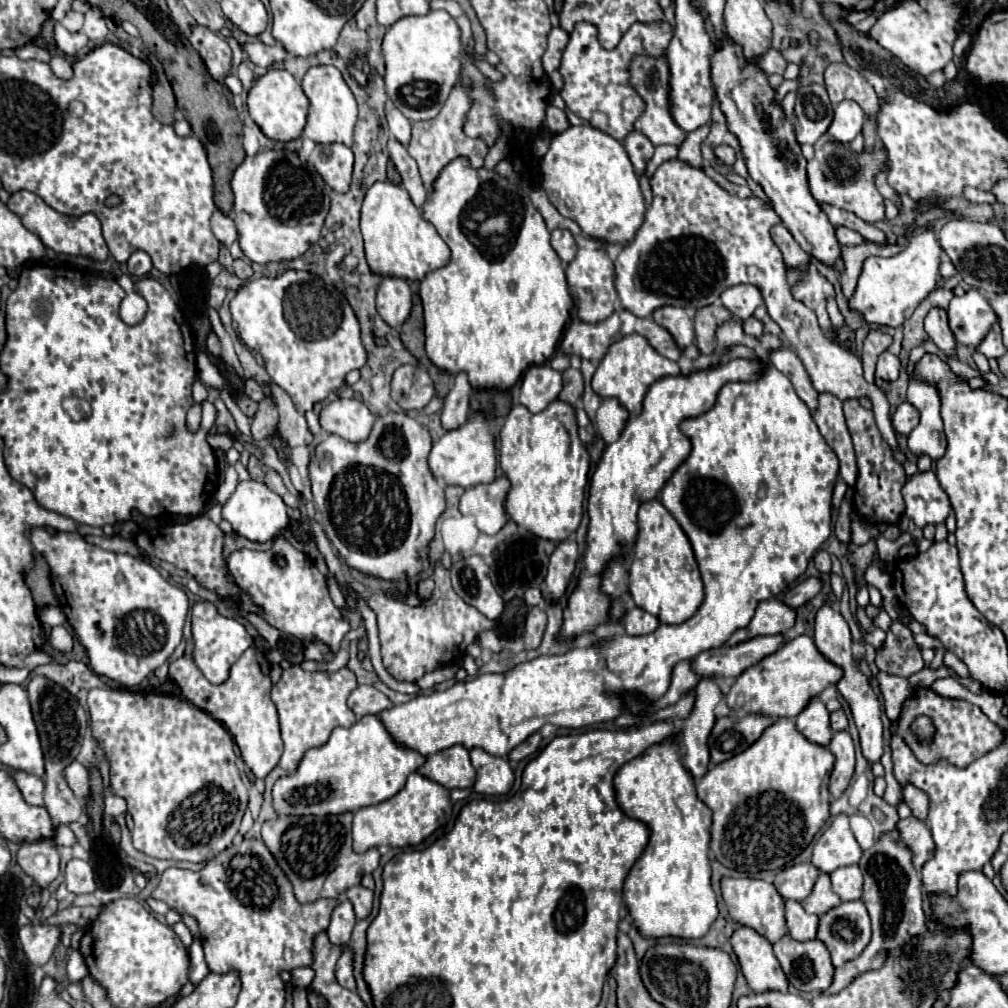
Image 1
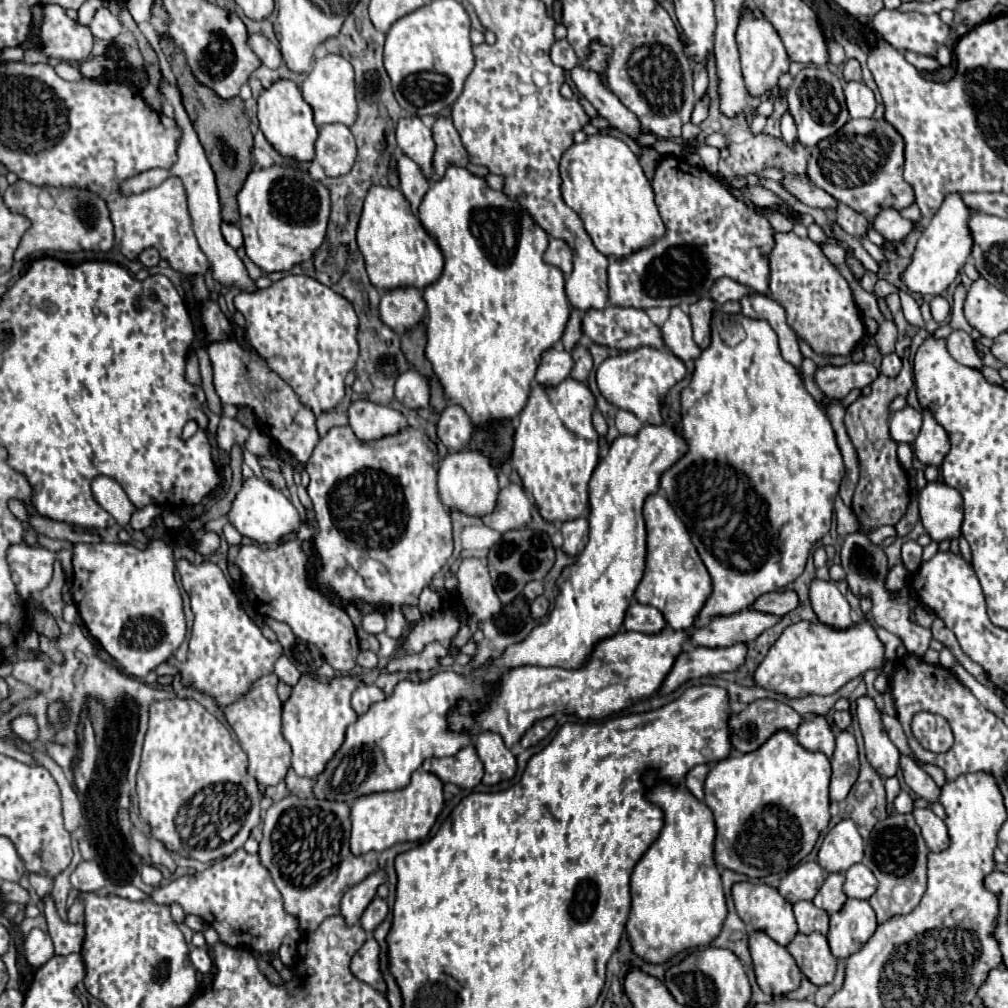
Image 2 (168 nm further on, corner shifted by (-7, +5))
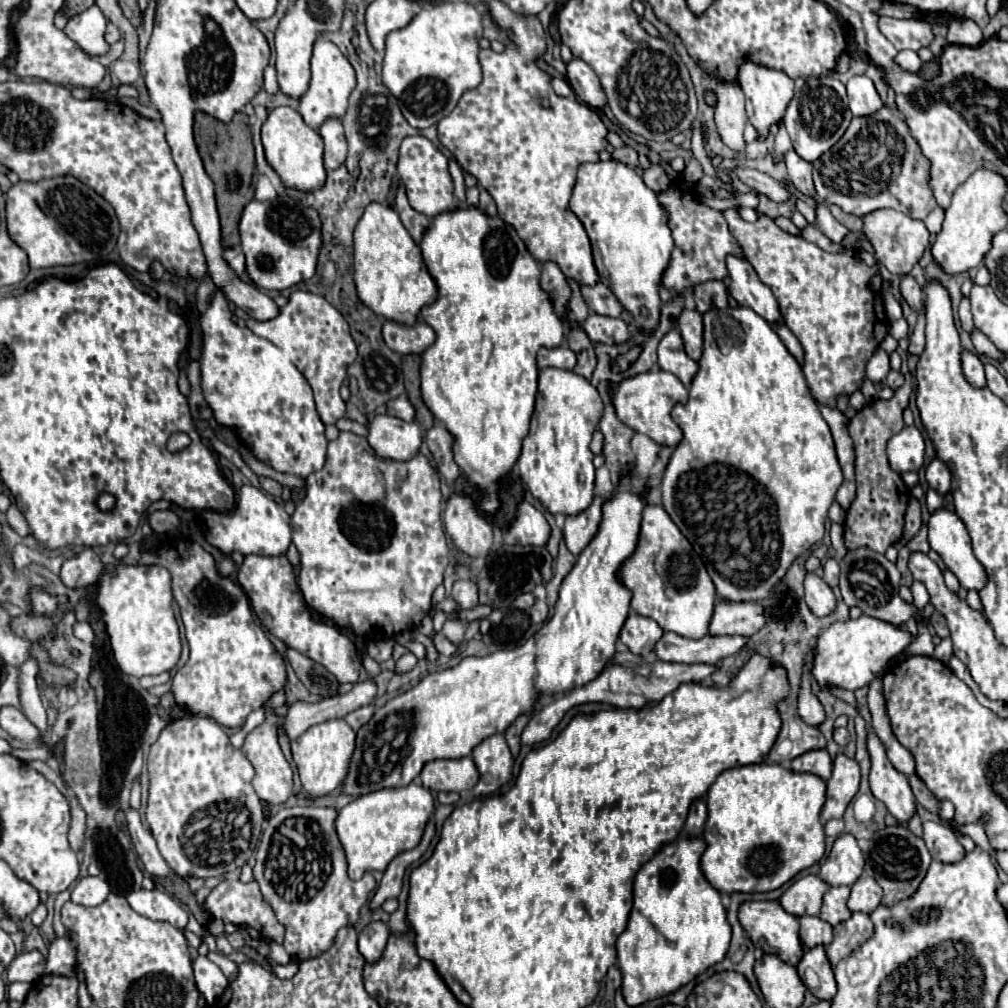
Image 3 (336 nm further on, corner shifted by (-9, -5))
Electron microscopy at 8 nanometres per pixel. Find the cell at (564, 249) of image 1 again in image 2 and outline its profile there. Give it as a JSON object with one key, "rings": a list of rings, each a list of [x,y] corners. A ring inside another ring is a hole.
{"rings":[[[549,239],[549,247],[545,251],[545,261],[549,265],[555,265],[557,269],[561,269],[565,277],[571,275],[571,271],[573,271],[571,257],[573,257],[571,249],[569,249],[569,245],[565,241],[561,241],[561,239]]]}

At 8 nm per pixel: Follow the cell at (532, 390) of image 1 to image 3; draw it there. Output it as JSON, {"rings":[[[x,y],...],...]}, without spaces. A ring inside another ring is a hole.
{"rings":[[[541,347],[537,353],[537,367],[543,371],[547,367],[563,369],[563,371],[573,371],[577,363],[577,357],[571,349],[567,347],[555,347],[555,349],[545,349]]]}

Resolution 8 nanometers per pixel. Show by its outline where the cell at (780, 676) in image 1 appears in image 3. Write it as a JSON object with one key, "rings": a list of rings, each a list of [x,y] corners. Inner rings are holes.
{"rings":[[[861,615],[859,619],[849,619],[843,623],[833,623],[815,639],[811,675],[823,691],[829,691],[831,687],[857,691],[869,685],[873,679],[883,677],[889,659],[901,655],[909,643],[911,635],[905,629],[897,629],[869,615]]]}

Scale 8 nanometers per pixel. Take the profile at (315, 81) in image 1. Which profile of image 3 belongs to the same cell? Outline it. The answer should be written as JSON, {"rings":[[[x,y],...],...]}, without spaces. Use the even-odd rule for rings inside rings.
{"rings":[[[319,39],[313,47],[313,59],[311,59],[311,83],[307,93],[299,99],[299,113],[301,117],[307,121],[307,125],[311,129],[319,129],[327,119],[335,117],[335,119],[343,119],[345,111],[347,111],[347,101],[349,95],[355,87],[355,71],[351,67],[351,63],[345,59],[345,55],[337,49],[337,45],[333,45],[331,41]]]}

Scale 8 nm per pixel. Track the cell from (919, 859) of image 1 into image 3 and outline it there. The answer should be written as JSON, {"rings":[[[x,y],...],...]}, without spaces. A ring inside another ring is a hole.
{"rings":[[[935,821],[923,823],[923,841],[935,861],[955,863],[965,855],[965,849],[957,841],[955,833],[949,827],[943,827]]]}

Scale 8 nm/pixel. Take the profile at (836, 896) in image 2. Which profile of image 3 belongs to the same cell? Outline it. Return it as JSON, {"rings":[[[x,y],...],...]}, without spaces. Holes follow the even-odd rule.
{"rings":[[[829,887],[829,891],[823,897],[819,917],[831,925],[847,921],[851,917],[847,899],[849,899],[849,887]]]}

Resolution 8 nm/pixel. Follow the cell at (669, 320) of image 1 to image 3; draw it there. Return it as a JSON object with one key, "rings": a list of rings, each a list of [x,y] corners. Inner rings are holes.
{"rings":[[[671,329],[659,343],[657,349],[659,355],[659,367],[663,371],[669,371],[673,375],[677,375],[685,387],[691,385],[691,379],[695,377],[699,365],[697,361],[693,361],[687,353],[685,353],[685,345],[681,341],[681,333],[677,329]]]}

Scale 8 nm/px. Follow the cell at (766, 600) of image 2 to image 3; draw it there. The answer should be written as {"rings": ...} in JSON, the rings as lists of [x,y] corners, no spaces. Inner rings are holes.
{"rings":[[[717,603],[709,625],[713,635],[753,635],[765,627],[765,611],[761,603]]]}

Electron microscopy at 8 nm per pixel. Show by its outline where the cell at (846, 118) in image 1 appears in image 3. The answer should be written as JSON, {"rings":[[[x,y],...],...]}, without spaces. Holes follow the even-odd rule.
{"rings":[[[857,75],[847,81],[847,95],[849,95],[849,109],[855,117],[869,117],[883,107],[875,85],[869,77]]]}

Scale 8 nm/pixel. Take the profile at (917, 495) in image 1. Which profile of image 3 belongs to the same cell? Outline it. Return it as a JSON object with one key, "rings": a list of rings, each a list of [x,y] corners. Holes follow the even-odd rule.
{"rings":[[[941,507],[941,509],[931,513],[927,527],[929,527],[929,545],[931,545],[931,549],[941,555],[945,565],[957,575],[957,579],[961,581],[961,585],[965,589],[977,589],[979,591],[985,585],[987,577],[985,577],[985,571],[983,571],[981,563],[973,555],[971,537],[969,537],[969,531],[967,531],[965,523],[953,511]]]}

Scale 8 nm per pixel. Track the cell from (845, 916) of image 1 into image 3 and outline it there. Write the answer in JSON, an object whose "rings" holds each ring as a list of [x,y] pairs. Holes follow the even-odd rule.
{"rings":[[[853,913],[847,921],[835,927],[835,939],[827,947],[827,957],[831,965],[837,965],[841,959],[849,957],[863,943],[873,937],[873,923],[867,913]]]}

